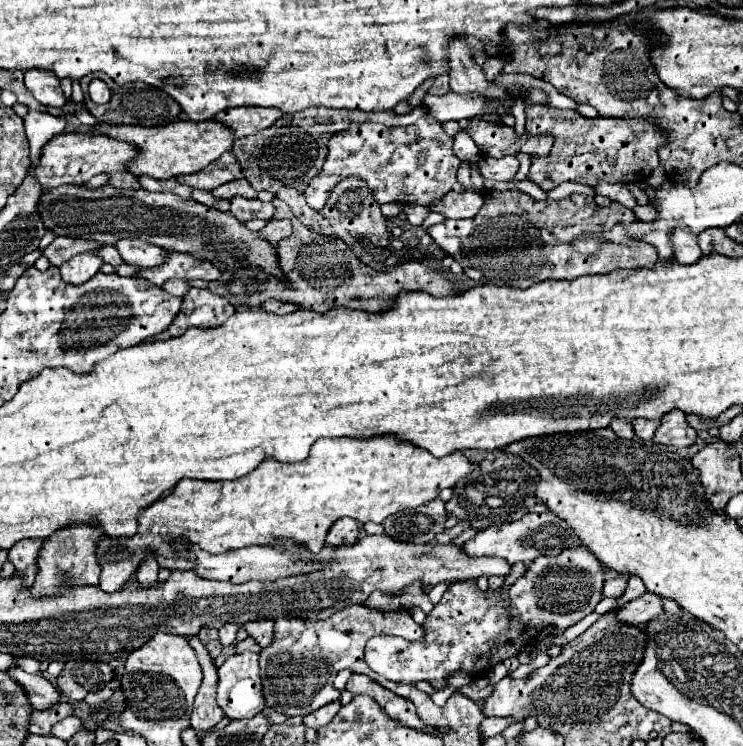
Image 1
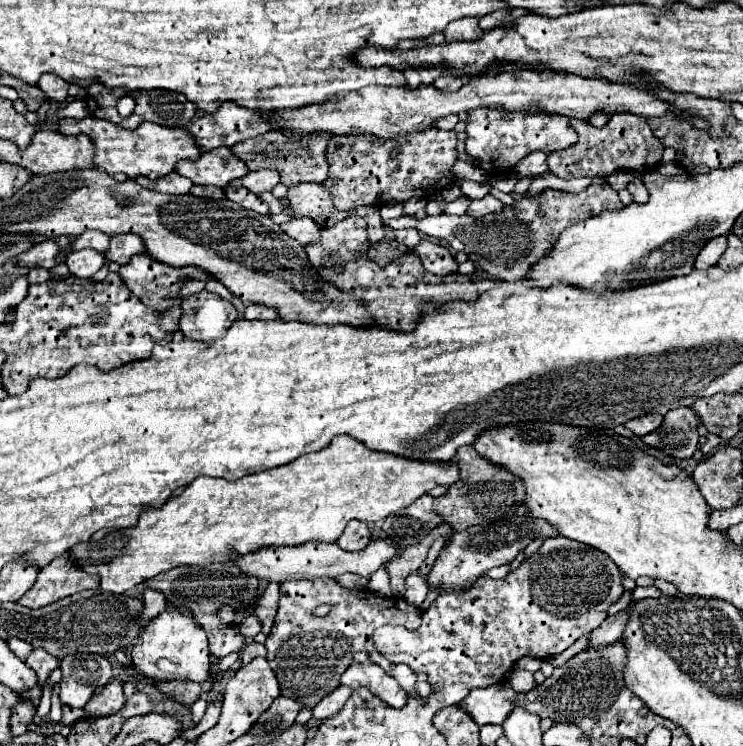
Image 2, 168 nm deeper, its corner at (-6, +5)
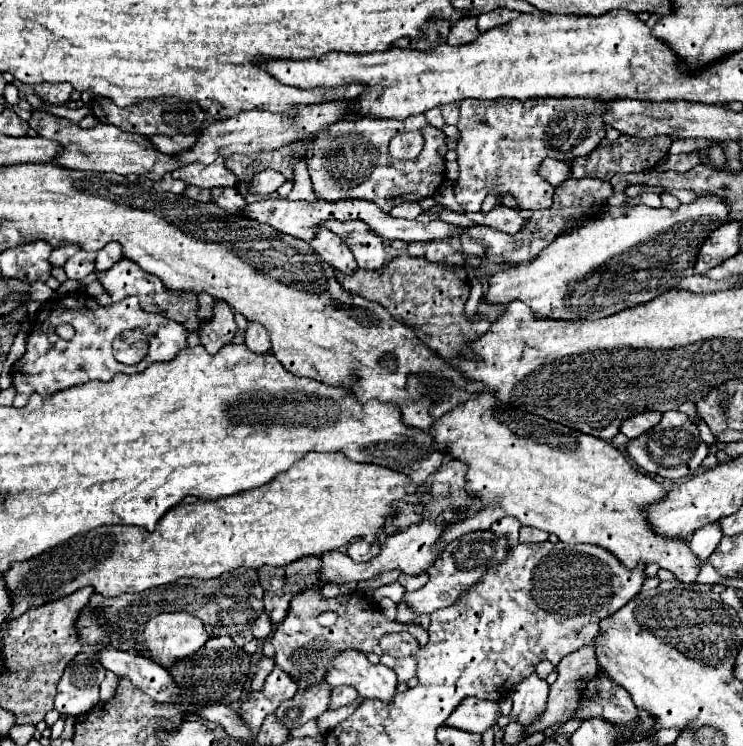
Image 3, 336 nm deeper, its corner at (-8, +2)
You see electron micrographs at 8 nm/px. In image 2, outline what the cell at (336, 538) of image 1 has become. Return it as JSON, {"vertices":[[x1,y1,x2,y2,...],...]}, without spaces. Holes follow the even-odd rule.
{"vertices":[[349,521,343,535,337,539,337,545,345,551,359,551,363,547,367,547,367,543,371,541,371,533,367,523,363,521]]}

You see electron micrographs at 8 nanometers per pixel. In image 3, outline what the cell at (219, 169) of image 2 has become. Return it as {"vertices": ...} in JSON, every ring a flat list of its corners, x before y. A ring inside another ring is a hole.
{"vertices":[[217,158,217,162,205,166,201,162,195,162,191,166,181,166,171,172,173,178,183,180,185,184,193,184,199,188,217,188,217,186,231,186,237,188,237,176,225,170,225,160]]}

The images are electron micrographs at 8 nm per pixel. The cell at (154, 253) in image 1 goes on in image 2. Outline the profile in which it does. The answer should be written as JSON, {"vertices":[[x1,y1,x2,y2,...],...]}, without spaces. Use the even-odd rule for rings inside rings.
{"vertices":[[133,233,115,235,115,237,111,237,111,251,107,251,105,259,117,261,117,263,125,265,127,261,131,261,133,255,145,253,143,249,145,249,145,245,143,245,141,237,137,237,137,235,133,235]]}

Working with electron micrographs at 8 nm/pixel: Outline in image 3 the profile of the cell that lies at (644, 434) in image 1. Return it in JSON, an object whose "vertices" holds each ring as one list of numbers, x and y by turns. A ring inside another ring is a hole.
{"vertices":[[661,412,635,414,633,418,627,418,627,420,621,424,621,432,623,432,627,438,637,438,639,434,647,432,649,428,653,428,659,420,661,420]]}

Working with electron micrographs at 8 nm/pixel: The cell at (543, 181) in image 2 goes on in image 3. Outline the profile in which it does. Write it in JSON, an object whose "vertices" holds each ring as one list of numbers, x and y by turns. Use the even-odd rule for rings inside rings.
{"vertices":[[501,98,497,102,461,102,459,104,459,142,457,142,457,162,459,162,459,178,453,186,457,202,465,208,465,212,479,212,487,194,505,196,511,194,519,208,525,210,545,210,551,206,553,188,539,178,537,170,545,158,573,160,577,156,585,156,597,148,597,144,605,138,605,114,607,106,601,100,591,98,547,98,545,102,513,102,509,98]]}

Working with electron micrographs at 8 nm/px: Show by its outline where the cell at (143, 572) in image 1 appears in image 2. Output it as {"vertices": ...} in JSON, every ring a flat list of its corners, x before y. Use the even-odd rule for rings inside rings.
{"vertices":[[144,589,142,596,145,609,141,613,141,619,144,621,150,621,161,611,165,610,167,602,162,592,153,589]]}

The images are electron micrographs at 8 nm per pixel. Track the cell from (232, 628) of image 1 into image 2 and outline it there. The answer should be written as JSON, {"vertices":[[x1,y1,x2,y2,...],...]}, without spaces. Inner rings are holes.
{"vertices":[[245,615,245,617,241,619,241,623,237,623,233,629,235,629,243,639,253,639,253,637,261,631,261,625,257,623,255,615]]}

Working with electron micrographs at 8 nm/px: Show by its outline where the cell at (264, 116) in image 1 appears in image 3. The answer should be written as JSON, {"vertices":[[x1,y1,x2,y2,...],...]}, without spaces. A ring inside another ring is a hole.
{"vertices":[[155,134,147,138,155,150,163,152,163,154,175,154,181,150,187,150,189,146,193,146,193,140,197,140,197,136,189,134,173,134,173,136,165,136,165,134]]}

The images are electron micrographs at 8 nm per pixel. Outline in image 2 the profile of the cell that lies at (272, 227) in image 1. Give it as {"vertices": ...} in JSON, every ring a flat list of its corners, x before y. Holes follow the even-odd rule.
{"vertices":[[295,217,291,221,285,221,281,223,281,229,293,237,295,241,299,241,301,245,307,245,307,243,313,243,313,241,319,241,319,225,309,219,309,217]]}

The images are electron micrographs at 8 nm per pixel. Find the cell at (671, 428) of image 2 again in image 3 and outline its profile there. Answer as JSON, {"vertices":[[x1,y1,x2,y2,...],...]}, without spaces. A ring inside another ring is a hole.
{"vertices":[[665,412,659,424,655,424,645,434,629,440,625,448,639,468,643,468,649,474,657,474,661,478,671,480,691,476,701,466,703,458,709,454,709,446,701,440,697,426,689,420,687,414,681,412]]}

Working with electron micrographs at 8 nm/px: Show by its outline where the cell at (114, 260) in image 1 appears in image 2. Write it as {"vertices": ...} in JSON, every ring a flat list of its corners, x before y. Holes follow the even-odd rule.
{"vertices":[[87,231,87,233,83,233,83,235,79,235,79,237,73,239,73,251,91,247,91,249,95,249,99,253,107,253,109,239,111,237,105,235,105,233,101,233,101,231]]}

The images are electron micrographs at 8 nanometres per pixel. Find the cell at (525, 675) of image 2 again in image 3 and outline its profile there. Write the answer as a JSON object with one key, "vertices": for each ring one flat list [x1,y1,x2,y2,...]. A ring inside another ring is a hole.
{"vertices":[[537,674,527,676,511,690,511,698,513,698,511,716,499,718,497,724,503,728,511,718,517,718,523,726,529,726,529,722,533,720,533,714,541,714,541,710,545,710,547,692,549,692,549,684,543,678,539,678]]}

